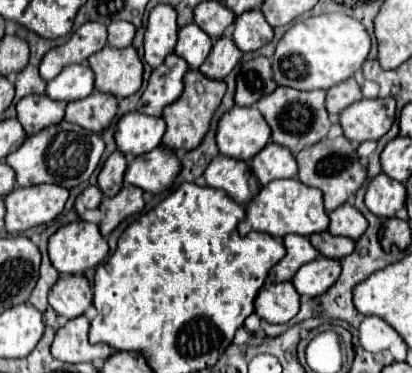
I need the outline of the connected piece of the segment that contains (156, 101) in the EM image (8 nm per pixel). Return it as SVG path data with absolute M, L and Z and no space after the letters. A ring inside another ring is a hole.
M178 55L166 57L166 61L162 61L162 65L158 65L152 71L148 79L148 87L140 97L138 111L152 117L160 117L162 109L174 103L182 95L184 89L182 77L186 71L188 71L188 63L184 59L180 59Z

